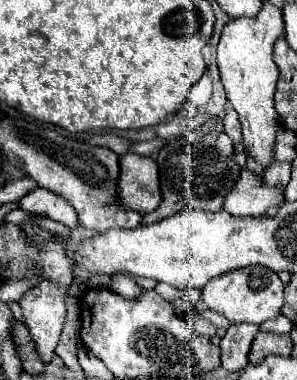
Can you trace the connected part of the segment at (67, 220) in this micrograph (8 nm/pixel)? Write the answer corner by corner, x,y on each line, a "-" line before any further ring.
47,189
29,191
25,197
19,199
19,209
27,211
27,213
43,213
49,219
59,221
71,229
79,227
77,211
73,211
73,207
65,199
61,199
59,195
55,195

